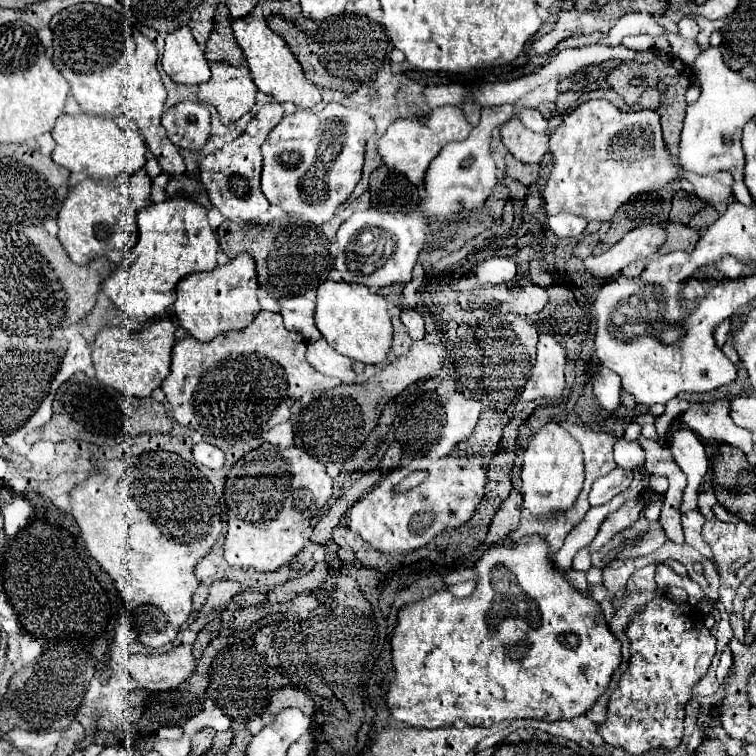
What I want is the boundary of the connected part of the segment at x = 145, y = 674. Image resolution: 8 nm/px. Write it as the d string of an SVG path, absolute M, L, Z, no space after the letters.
M177 645L161 655L131 655L129 671L139 689L169 691L183 683L195 669L189 645Z

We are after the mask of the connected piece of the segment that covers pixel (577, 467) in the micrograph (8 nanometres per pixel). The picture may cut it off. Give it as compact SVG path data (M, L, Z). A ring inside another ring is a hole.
M555 421L543 425L533 439L529 441L523 467L521 467L521 481L523 481L523 505L533 515L547 515L555 511L565 511L573 507L581 485L583 485L583 455L581 445Z

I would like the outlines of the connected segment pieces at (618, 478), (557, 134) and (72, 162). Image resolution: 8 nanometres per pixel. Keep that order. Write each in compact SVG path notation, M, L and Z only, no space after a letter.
M613 469L607 477L601 477L593 483L593 489L589 493L589 503L591 507L597 507L597 505L605 505L609 503L615 495L623 493L629 485L631 485L631 479L633 479L633 473L631 471L623 471L623 469Z
M605 99L589 100L561 121L551 135L549 149L555 155L555 165L543 191L543 207L547 215L567 211L587 219L587 223L599 221L601 225L611 225L615 211L629 199L643 191L659 191L679 175L687 177L699 191L699 197L709 201L709 205L721 213L735 201L731 173L713 173L705 177L687 175L675 161L665 159L659 113L651 109L629 113L617 109Z
M87 113L79 115L59 115L51 131L55 139L53 161L69 171L81 171L95 179L111 179L123 173L135 173L145 165L147 145L135 131L121 129L109 117L93 117Z

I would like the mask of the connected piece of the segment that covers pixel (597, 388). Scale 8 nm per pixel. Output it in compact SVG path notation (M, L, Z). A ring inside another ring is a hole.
M605 367L599 369L593 377L593 393L597 395L601 407L605 407L607 411L615 411L619 407L619 393L621 393L619 375L607 371Z

